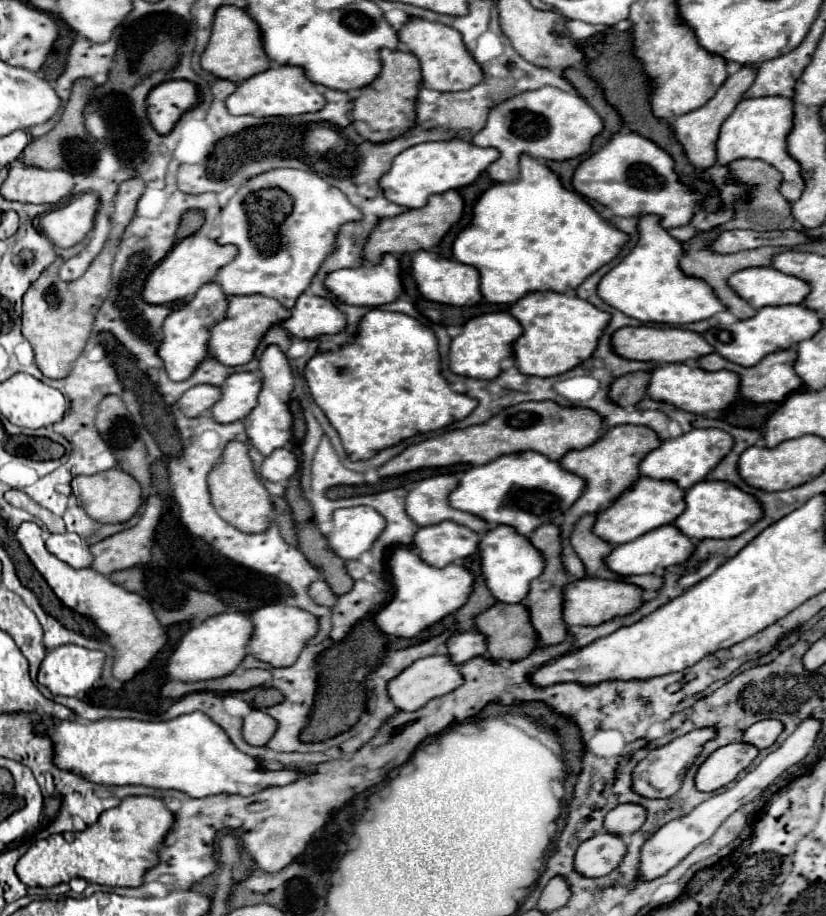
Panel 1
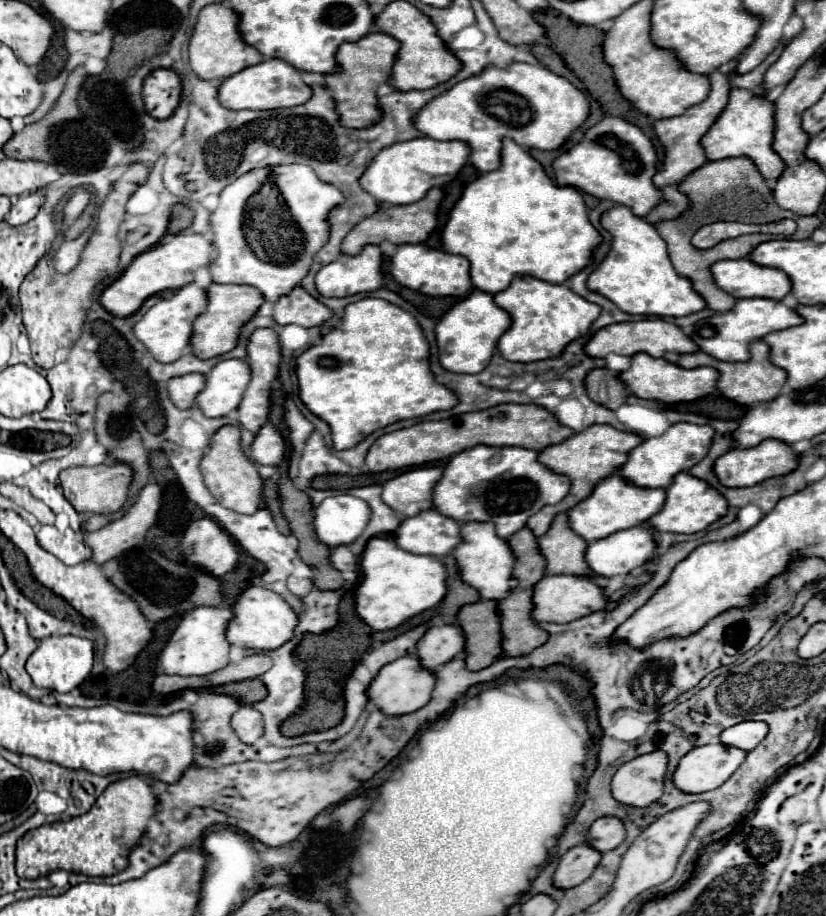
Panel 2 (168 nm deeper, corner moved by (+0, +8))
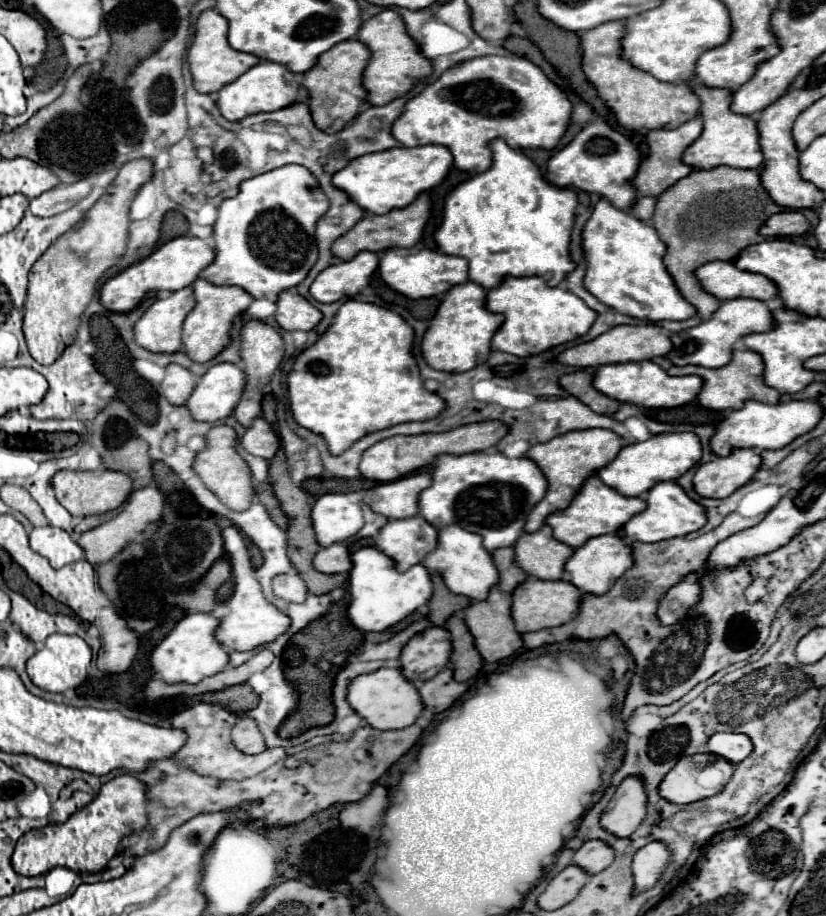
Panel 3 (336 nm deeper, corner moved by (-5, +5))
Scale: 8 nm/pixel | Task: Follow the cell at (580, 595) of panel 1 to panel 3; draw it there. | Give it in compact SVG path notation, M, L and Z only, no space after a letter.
M528 577L512 593L512 619L514 619L514 625L520 633L564 625L564 623L568 623L576 617L578 599L580 599L580 593L568 581L542 581L542 579Z

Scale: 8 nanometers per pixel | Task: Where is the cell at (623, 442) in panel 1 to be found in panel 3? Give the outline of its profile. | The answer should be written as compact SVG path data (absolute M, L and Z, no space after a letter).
M608 429L570 431L570 433L564 433L564 435L558 435L556 439L550 439L548 443L532 445L526 451L524 457L532 459L540 467L540 471L544 473L544 477L548 481L548 491L546 491L544 499L540 503L536 503L536 507L530 511L530 515L526 519L526 525L524 525L524 531L526 533L538 531L544 525L544 519L550 513L568 507L568 503L578 493L578 489L582 487L582 483L592 473L596 473L600 467L608 465L618 455L620 449L622 449L622 439L616 433L608 431Z

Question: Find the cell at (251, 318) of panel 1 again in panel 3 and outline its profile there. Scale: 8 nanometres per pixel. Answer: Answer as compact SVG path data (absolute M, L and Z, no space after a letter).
M196 279L192 283L192 291L196 295L196 305L182 323L182 349L192 361L206 363L214 359L230 343L228 333L230 333L232 321L238 313L248 309L248 305L252 303L252 297L240 287L216 287L206 279Z

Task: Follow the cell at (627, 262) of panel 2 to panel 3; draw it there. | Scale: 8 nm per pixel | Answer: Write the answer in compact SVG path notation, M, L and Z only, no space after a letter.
M600 197L580 237L586 259L584 287L588 287L602 303L608 303L608 307L622 315L644 321L682 321L696 315L696 309L680 295L680 291L676 291L676 285L662 263L666 247L652 225L616 209L608 199Z

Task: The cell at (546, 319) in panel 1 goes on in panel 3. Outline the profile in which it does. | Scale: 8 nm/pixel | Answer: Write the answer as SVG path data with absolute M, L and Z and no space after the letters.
M504 277L498 287L486 291L486 309L504 315L504 323L492 337L492 347L518 357L574 341L586 335L596 321L596 313L580 297L562 287L548 287L540 277Z

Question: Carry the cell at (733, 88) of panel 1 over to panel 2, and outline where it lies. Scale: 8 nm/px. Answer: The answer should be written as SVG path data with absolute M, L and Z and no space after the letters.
M713 72L709 76L709 80L711 80L711 92L709 92L709 96L701 104L689 108L683 116L663 118L663 120L657 120L655 122L655 132L657 132L659 140L665 146L665 170L663 172L657 172L655 178L653 178L653 182L659 188L663 188L667 184L677 184L677 182L685 180L691 172L695 172L695 168L701 168L707 162L705 150L701 146L701 138L707 134L707 130L711 128L711 124L725 110L727 100L729 100L729 92L731 92L729 76L725 76L721 72Z

